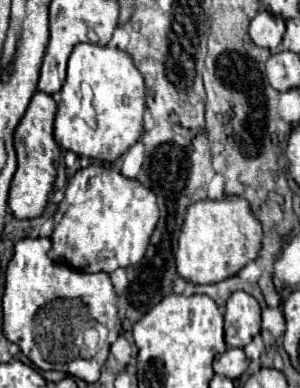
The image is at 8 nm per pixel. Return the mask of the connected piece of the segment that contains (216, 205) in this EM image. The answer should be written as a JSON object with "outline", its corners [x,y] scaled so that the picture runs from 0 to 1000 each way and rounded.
{"outline":[[[787,503],[740,513],[673,513],[620,539],[607,601],[593,616],[587,683],[593,709],[620,724],[693,735],[780,714],[813,683],[860,662],[873,637],[873,580],[833,544],[833,523]]]}

